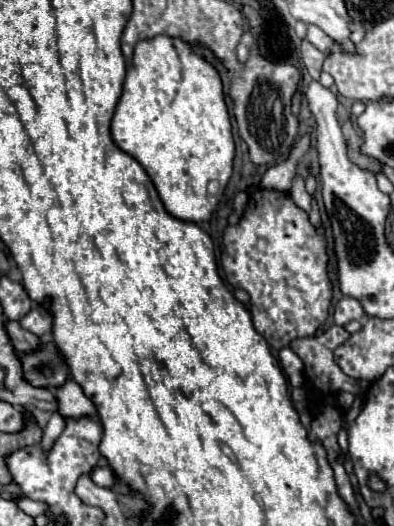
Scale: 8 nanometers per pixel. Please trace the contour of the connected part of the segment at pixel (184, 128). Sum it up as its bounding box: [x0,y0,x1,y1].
[111,34,235,222]

